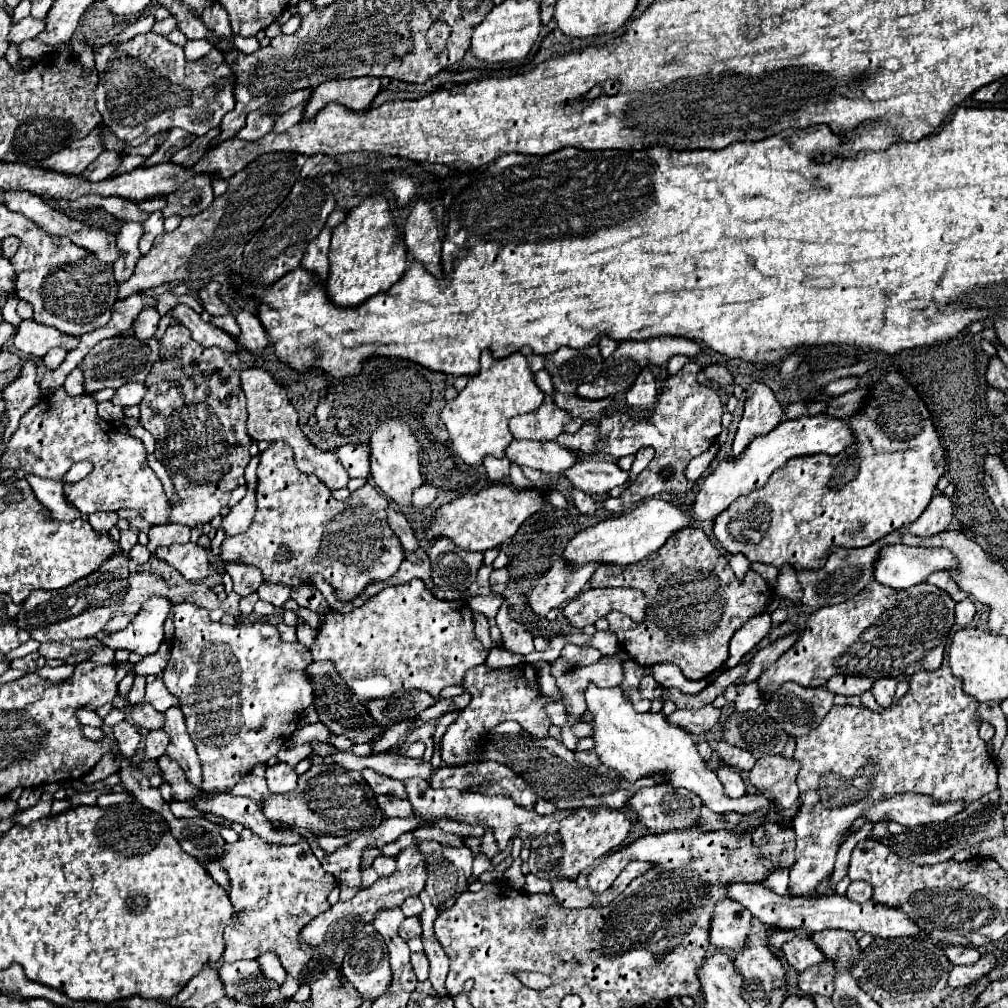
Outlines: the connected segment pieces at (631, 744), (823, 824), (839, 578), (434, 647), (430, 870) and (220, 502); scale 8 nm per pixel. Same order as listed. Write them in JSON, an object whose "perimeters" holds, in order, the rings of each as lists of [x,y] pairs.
{"perimeters":[[[[590,683],[584,691],[584,697],[586,697],[586,715],[592,715],[592,721],[590,721],[592,731],[594,731],[592,737],[590,737],[594,741],[592,751],[598,755],[600,763],[618,771],[626,781],[636,781],[636,779],[640,779],[644,775],[650,775],[650,773],[670,773],[668,783],[672,783],[676,789],[688,789],[688,791],[696,793],[702,799],[702,803],[716,813],[736,811],[736,813],[760,813],[760,815],[764,815],[766,811],[774,809],[774,803],[770,803],[770,799],[766,799],[762,795],[748,795],[744,799],[726,797],[724,789],[722,789],[722,783],[718,781],[714,769],[710,769],[702,761],[702,757],[700,757],[700,753],[698,753],[698,749],[692,741],[692,735],[686,733],[682,727],[668,723],[668,717],[662,711],[660,713],[650,713],[650,711],[648,713],[638,713],[638,711],[634,711],[632,701],[624,695],[624,691],[620,687],[602,689],[602,687],[596,687],[596,685]]],[[[942,665],[938,671],[934,673],[924,673],[924,683],[922,681],[916,681],[916,677],[912,677],[910,681],[910,689],[908,693],[900,699],[900,701],[894,701],[890,707],[882,709],[880,713],[878,711],[872,711],[864,705],[834,705],[834,709],[830,709],[830,713],[824,717],[822,725],[810,729],[808,735],[802,735],[796,739],[796,751],[794,751],[794,757],[800,761],[800,773],[798,773],[798,789],[800,789],[800,809],[798,813],[794,815],[792,819],[792,829],[796,833],[796,861],[794,865],[790,867],[790,885],[788,885],[788,895],[790,897],[806,897],[806,899],[814,899],[814,897],[820,897],[818,893],[818,887],[822,881],[826,881],[834,869],[834,859],[836,859],[836,853],[838,853],[838,847],[840,847],[840,839],[842,835],[846,833],[846,829],[852,825],[854,819],[858,819],[858,815],[862,813],[862,809],[866,809],[866,805],[874,805],[874,801],[878,797],[884,797],[884,795],[894,795],[894,793],[922,793],[922,795],[928,795],[940,803],[950,803],[950,801],[964,801],[966,805],[970,805],[972,801],[980,799],[982,795],[990,793],[996,789],[996,765],[994,765],[994,759],[992,755],[988,755],[988,749],[986,749],[986,743],[978,737],[978,725],[980,725],[980,717],[976,715],[976,699],[972,699],[968,693],[962,691],[962,683],[950,673],[950,667],[948,665]]],[[[902,529],[892,533],[892,535],[886,535],[884,539],[880,539],[878,543],[872,543],[870,547],[860,547],[860,549],[836,549],[836,553],[832,553],[828,557],[828,561],[824,563],[824,567],[820,569],[800,569],[796,571],[796,577],[798,577],[798,583],[802,587],[802,603],[808,603],[812,607],[824,607],[824,605],[836,605],[836,603],[842,603],[846,601],[848,597],[854,597],[856,593],[860,593],[874,577],[870,577],[870,561],[874,561],[874,553],[878,553],[878,549],[882,545],[888,545],[888,543],[900,543],[898,537],[902,535]]],[[[422,579],[386,587],[348,615],[330,611],[310,651],[314,661],[332,659],[360,701],[390,697],[402,689],[422,689],[438,697],[444,687],[462,685],[466,671],[488,657],[474,635],[474,615],[470,617],[468,603],[434,597]]],[[[418,841],[420,853],[426,859],[426,885],[436,909],[454,905],[460,893],[468,889],[466,879],[472,875],[472,851],[468,847],[446,847],[438,841]]],[[[182,325],[168,327],[160,339],[160,357],[152,365],[152,371],[146,377],[148,393],[140,403],[142,427],[150,431],[156,439],[156,459],[166,467],[174,487],[182,499],[180,505],[172,505],[170,521],[178,525],[194,527],[196,523],[212,521],[220,509],[228,503],[232,491],[240,485],[246,485],[244,469],[250,461],[250,437],[246,433],[246,397],[240,387],[240,359],[234,353],[222,349],[206,349],[198,345],[190,331]]]]}

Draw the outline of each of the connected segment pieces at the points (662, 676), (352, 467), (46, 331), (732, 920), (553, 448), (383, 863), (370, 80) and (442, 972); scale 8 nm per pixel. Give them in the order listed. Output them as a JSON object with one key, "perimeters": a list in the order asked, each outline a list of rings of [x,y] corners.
{"perimeters":[[[[660,663],[652,667],[652,677],[662,685],[662,687],[678,687],[682,693],[698,693],[702,691],[710,679],[702,679],[702,681],[688,681],[682,671],[672,665],[672,663]]],[[[340,445],[334,449],[334,455],[344,465],[350,477],[368,477],[370,449],[366,449],[364,445]]],[[[32,319],[20,323],[12,341],[18,351],[22,351],[24,355],[32,355],[32,357],[44,357],[48,349],[52,347],[62,347],[66,351],[72,351],[78,345],[78,337],[58,333],[58,329],[40,325]]],[[[720,899],[710,921],[710,943],[724,951],[740,951],[752,927],[752,913],[732,899]]],[[[512,441],[506,457],[520,467],[526,465],[544,473],[562,473],[578,463],[580,453],[560,447],[556,441]]],[[[380,855],[380,857],[374,859],[372,869],[374,869],[380,877],[388,877],[388,875],[392,875],[392,873],[396,871],[396,861],[394,861],[394,857],[384,857],[384,855]]],[[[362,77],[362,79],[332,79],[324,81],[312,91],[310,101],[306,103],[302,121],[308,121],[310,117],[316,117],[328,103],[340,103],[346,109],[360,113],[368,109],[370,101],[380,91],[380,79],[378,77]]],[[[434,937],[434,939],[430,939],[430,941],[426,941],[426,939],[422,939],[424,941],[424,951],[426,951],[426,957],[428,957],[428,961],[430,961],[430,983],[432,983],[432,987],[440,993],[440,995],[450,995],[448,993],[448,989],[446,989],[446,985],[444,985],[444,979],[446,979],[446,973],[448,973],[448,957],[446,957],[446,953],[444,953],[444,949],[442,949],[442,945],[438,943],[438,939]]]]}

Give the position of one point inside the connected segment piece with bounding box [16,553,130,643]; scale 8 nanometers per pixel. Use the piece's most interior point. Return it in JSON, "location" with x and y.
{"location":[80,611]}

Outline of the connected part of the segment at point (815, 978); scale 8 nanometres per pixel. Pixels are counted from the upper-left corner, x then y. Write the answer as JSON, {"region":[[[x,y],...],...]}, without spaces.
{"region":[[[822,961],[798,977],[798,987],[808,995],[826,995],[830,997],[834,993],[834,979],[836,979],[836,961]]]}

